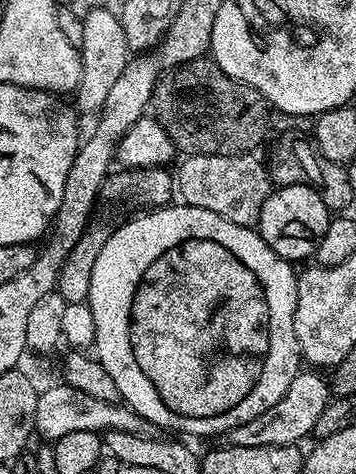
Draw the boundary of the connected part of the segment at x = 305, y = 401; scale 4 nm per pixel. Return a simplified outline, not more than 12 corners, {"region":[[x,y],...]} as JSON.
{"region":[[301,370],[233,447],[281,447],[309,438],[330,402],[330,383]]}

